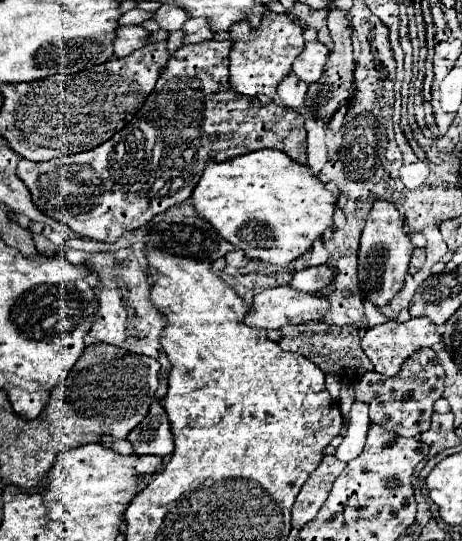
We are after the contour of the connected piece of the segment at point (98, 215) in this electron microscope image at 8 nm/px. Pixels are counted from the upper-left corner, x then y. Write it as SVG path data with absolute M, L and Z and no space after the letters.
M216 39L180 47L170 55L166 71L160 75L154 91L148 95L138 115L134 115L134 119L112 139L92 151L56 157L46 163L20 159L18 177L30 189L36 207L42 213L66 223L74 233L82 237L114 243L124 231L142 227L154 215L188 199L208 159L222 161L246 151L272 147L284 151L288 157L292 157L292 161L306 165L306 129L302 115L294 115L294 111L286 111L286 107L278 107L276 103L262 107L254 99L232 91L228 83L226 87L218 85L218 79L214 83L212 75L228 75L228 53L230 41Z

